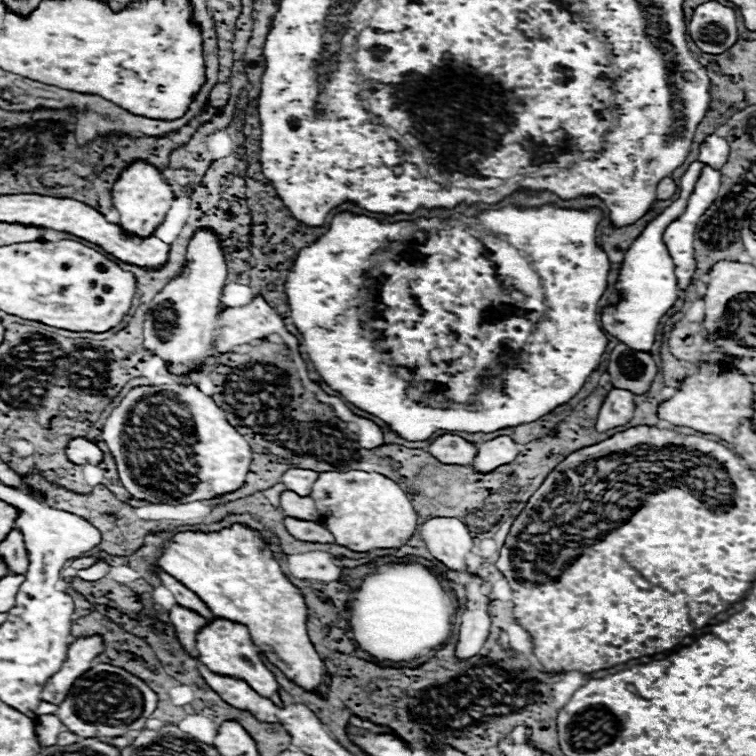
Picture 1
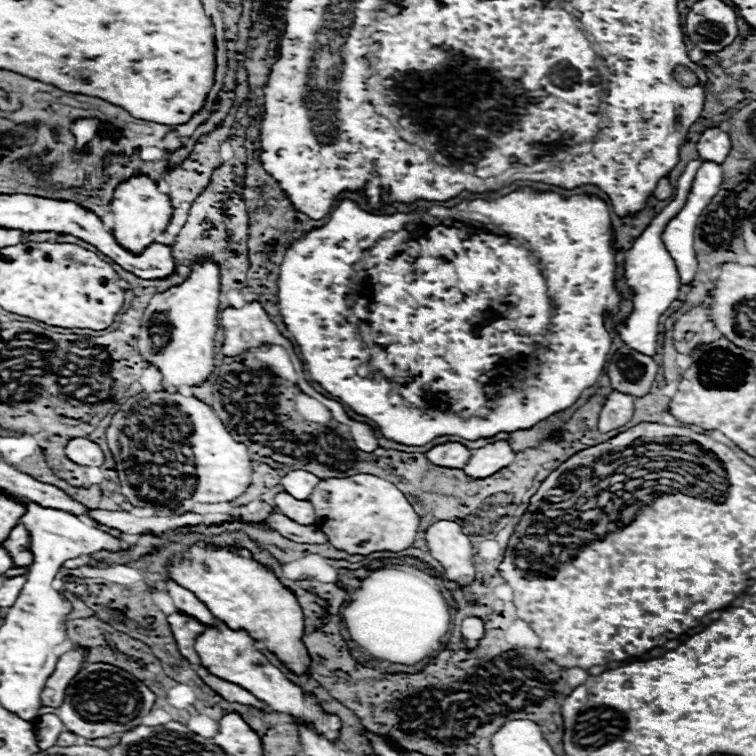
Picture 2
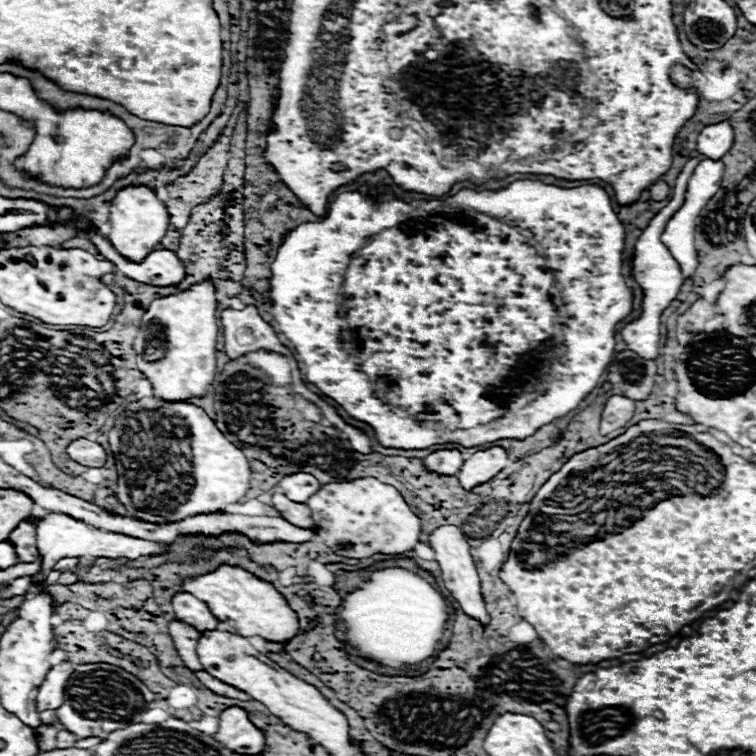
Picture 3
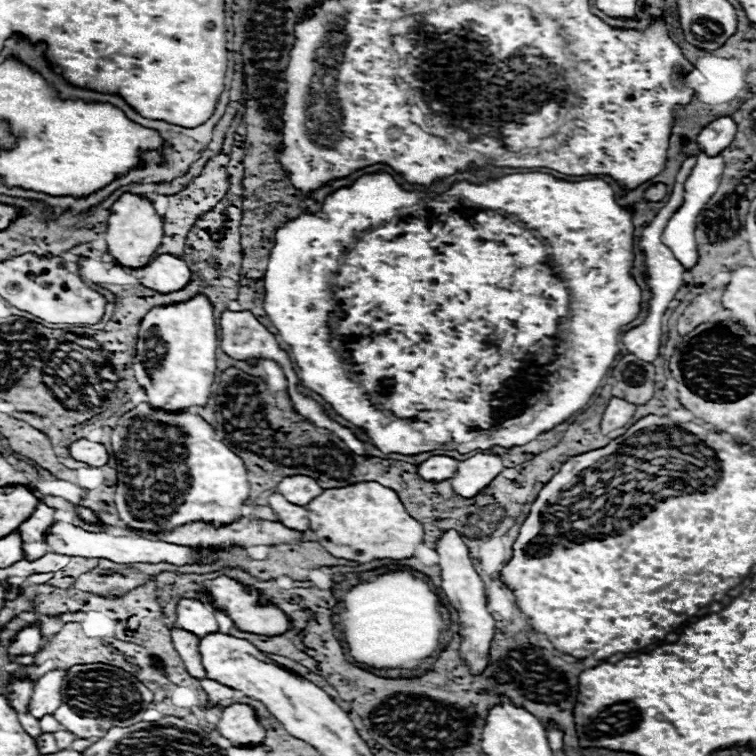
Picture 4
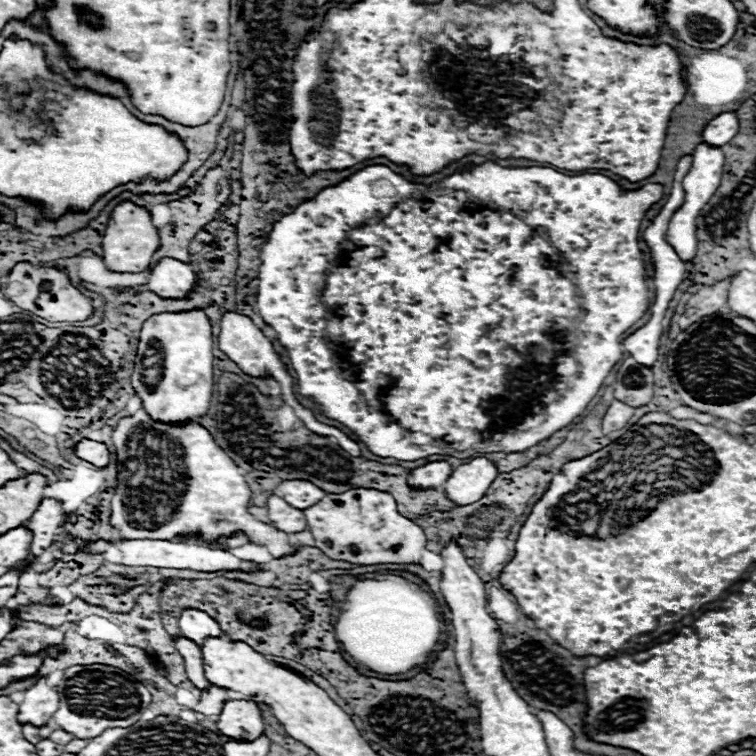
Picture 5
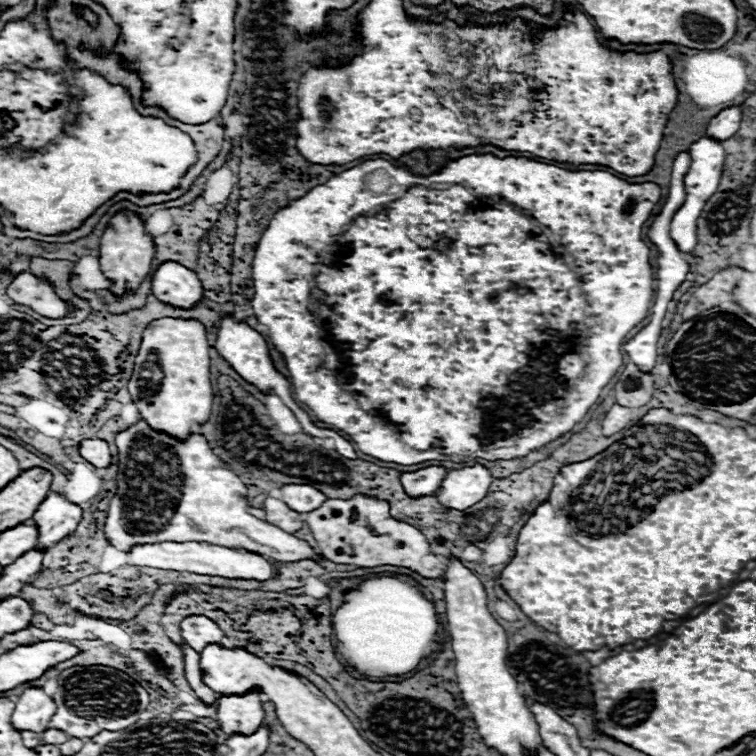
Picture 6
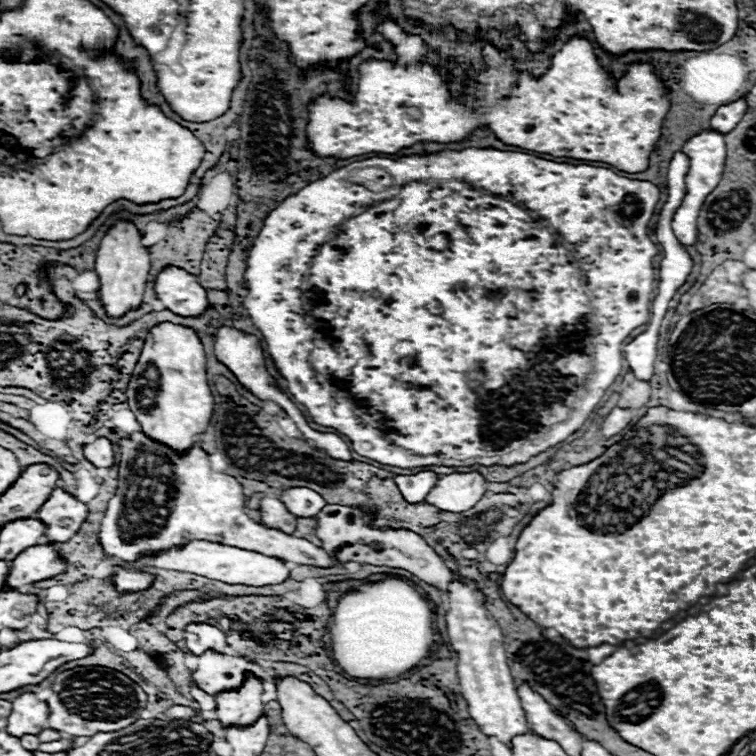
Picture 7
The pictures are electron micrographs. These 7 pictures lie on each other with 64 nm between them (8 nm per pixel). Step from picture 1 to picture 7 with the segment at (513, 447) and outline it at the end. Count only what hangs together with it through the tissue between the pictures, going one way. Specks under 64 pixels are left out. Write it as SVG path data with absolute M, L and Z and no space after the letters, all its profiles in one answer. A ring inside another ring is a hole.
M478 472L448 474L436 480L436 486L424 498L444 512L466 512L486 492L486 482Z

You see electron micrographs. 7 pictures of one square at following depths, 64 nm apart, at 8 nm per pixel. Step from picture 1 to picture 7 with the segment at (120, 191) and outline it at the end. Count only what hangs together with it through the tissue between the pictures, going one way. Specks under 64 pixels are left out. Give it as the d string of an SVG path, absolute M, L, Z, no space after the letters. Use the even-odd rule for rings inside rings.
M118 222L108 234L102 238L102 244L96 254L94 270L100 280L98 288L98 302L106 310L108 318L122 318L130 310L138 308L144 296L144 286L150 272L150 256L148 250L140 244L142 236L138 234L136 226L130 222Z

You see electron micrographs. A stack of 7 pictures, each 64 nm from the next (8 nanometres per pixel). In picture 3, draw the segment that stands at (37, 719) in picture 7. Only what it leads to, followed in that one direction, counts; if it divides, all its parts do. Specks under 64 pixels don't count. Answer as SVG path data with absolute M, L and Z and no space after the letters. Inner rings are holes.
M60 662L46 674L44 682L40 684L38 698L36 698L38 712L56 710L64 702L64 686L72 672L74 672L74 666L70 662Z

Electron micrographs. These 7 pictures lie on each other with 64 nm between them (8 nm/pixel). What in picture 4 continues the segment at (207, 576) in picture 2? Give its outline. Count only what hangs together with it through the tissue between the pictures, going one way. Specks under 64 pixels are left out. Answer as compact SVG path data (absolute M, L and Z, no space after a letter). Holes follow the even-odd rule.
M216 578L206 582L206 588L214 598L214 606L226 610L234 624L244 632L274 636L288 628L288 622L278 608L256 606L256 592L244 592L236 580Z

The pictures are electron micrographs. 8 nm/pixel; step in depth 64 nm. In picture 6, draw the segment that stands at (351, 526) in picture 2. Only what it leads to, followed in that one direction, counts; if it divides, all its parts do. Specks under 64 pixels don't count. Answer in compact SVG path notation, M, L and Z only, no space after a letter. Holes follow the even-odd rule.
M354 496L352 500L326 500L318 510L306 514L306 522L318 542L318 552L336 564L356 566L400 566L418 572L424 578L444 580L446 570L426 568L424 556L432 554L424 534L406 522L398 522L388 514L388 502Z

